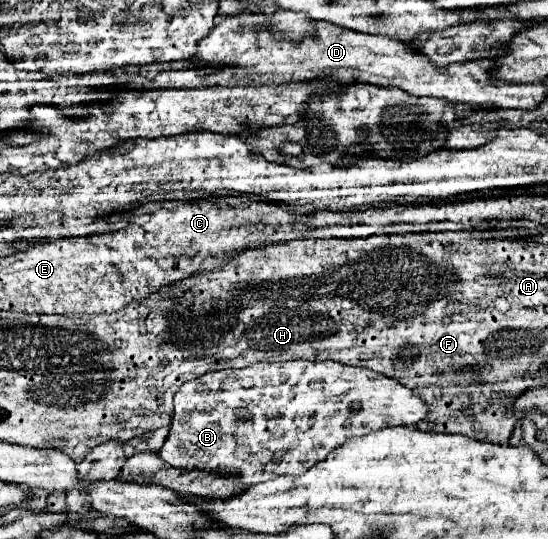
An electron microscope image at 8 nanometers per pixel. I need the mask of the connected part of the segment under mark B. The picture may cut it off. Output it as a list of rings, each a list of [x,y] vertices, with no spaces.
[[[293,360],[281,364],[255,362],[241,370],[209,372],[197,380],[185,382],[181,388],[193,388],[193,402],[191,390],[185,390],[185,398],[175,402],[171,432],[159,450],[159,456],[173,468],[207,470],[219,476],[239,476],[243,478],[243,486],[247,490],[275,476],[305,474],[313,464],[321,462],[331,450],[349,438],[387,426],[415,426],[429,416],[429,406],[417,396],[417,392],[405,388],[395,378],[331,360]]]

